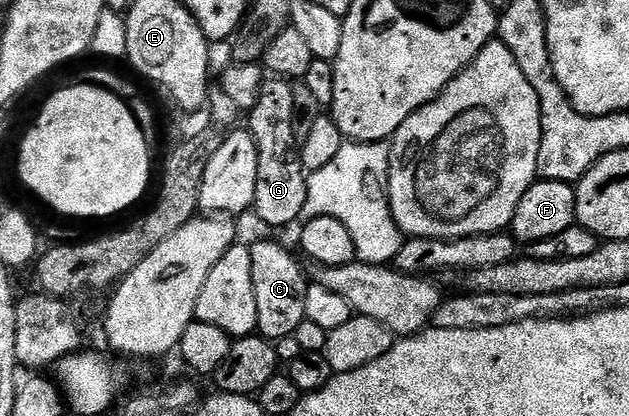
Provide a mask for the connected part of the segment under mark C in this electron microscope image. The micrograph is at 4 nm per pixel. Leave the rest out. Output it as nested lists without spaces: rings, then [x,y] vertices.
[[[258,241],[250,245],[252,255],[252,287],[256,291],[256,311],[258,312],[257,332],[266,340],[278,342],[286,336],[294,335],[296,327],[306,320],[304,295],[308,277],[302,274],[298,261],[282,245],[274,241]]]

